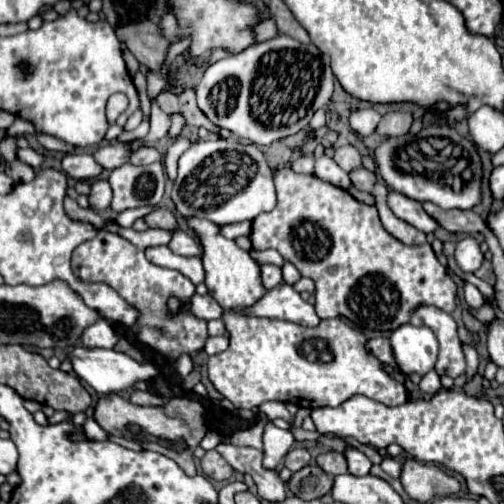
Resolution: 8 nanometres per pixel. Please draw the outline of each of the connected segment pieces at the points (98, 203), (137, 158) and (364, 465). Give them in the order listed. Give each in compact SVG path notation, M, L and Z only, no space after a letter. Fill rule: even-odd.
M95 180L91 186L91 194L89 194L89 204L97 210L105 210L109 208L113 198L113 190L109 186L107 180Z
M151 146L139 148L139 150L133 154L133 158L131 158L133 164L153 164L153 162L159 162L159 160L161 160L159 150L157 150L157 148L151 148Z
M349 448L345 452L345 458L347 458L347 464L349 464L349 474L353 474L353 476L367 476L369 474L371 462L365 454L361 454L355 448Z

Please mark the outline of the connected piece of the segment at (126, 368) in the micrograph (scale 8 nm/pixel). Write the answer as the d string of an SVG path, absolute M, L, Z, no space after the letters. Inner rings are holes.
M79 346L71 352L71 362L77 376L85 380L99 394L113 394L113 392L127 390L127 388L133 388L137 382L149 382L159 374L159 370L153 364L137 362L131 356L117 350L89 350Z

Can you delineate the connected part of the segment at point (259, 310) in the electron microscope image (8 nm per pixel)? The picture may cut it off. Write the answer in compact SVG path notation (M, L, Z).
M283 284L277 290L269 290L265 298L261 298L253 308L249 308L249 314L281 318L309 328L315 328L321 322L315 312L315 306L311 302L305 302L299 292L295 292L289 284Z

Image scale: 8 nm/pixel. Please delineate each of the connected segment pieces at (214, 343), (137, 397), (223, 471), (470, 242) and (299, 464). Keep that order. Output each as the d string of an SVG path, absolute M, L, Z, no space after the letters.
M215 336L215 338L207 338L203 350L211 356L211 354L219 354L219 352L223 352L227 346L229 346L229 340L227 340L225 336Z
M135 390L129 398L133 404L137 406L163 406L163 398L157 396L157 394L151 394L151 392L141 392L141 390Z
M209 450L201 460L203 474L213 480L227 480L233 474L233 468L223 460L223 456L217 450Z
M471 236L463 238L455 250L455 262L463 272L475 272L483 262L483 252L479 250L479 242Z
M293 448L293 450L289 450L289 454L285 456L285 466L287 466L291 472L297 472L297 470L305 468L309 462L311 462L311 454L309 454L305 448Z

